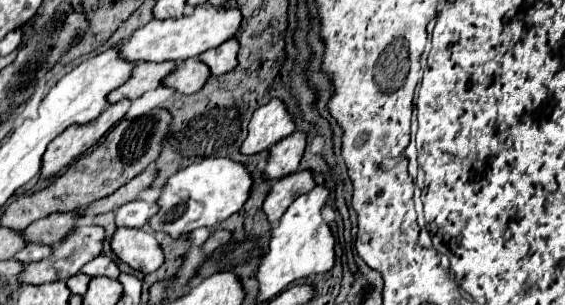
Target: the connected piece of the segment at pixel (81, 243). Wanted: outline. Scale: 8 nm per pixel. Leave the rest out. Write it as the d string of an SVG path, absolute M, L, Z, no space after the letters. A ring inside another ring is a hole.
M81 223L75 231L67 235L65 241L55 245L51 257L41 259L37 263L29 263L29 267L25 267L25 273L21 275L21 281L29 285L51 283L57 279L67 281L69 277L77 275L85 263L103 253L103 243L103 227Z

